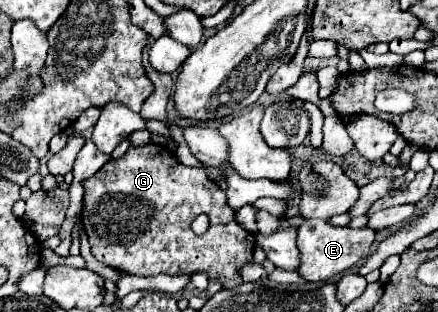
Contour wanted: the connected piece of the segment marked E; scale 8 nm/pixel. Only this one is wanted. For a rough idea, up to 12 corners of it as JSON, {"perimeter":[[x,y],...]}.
{"perimeter":[[305,220],[299,274],[327,282],[371,254],[375,230]]}

